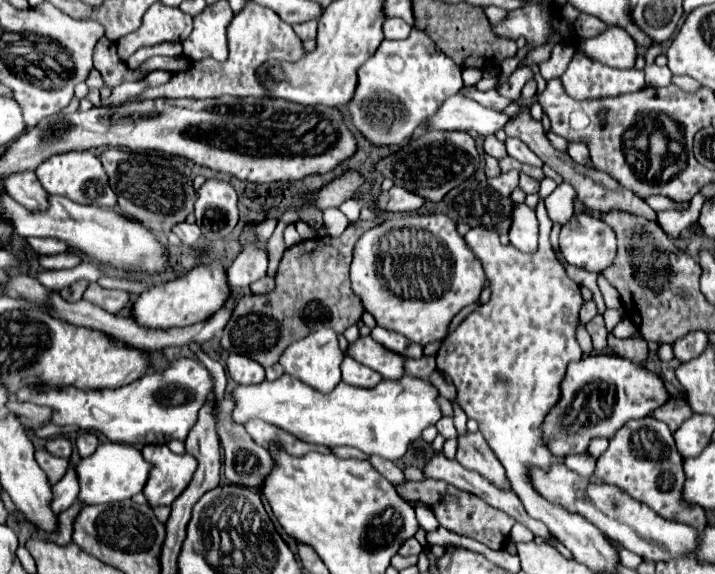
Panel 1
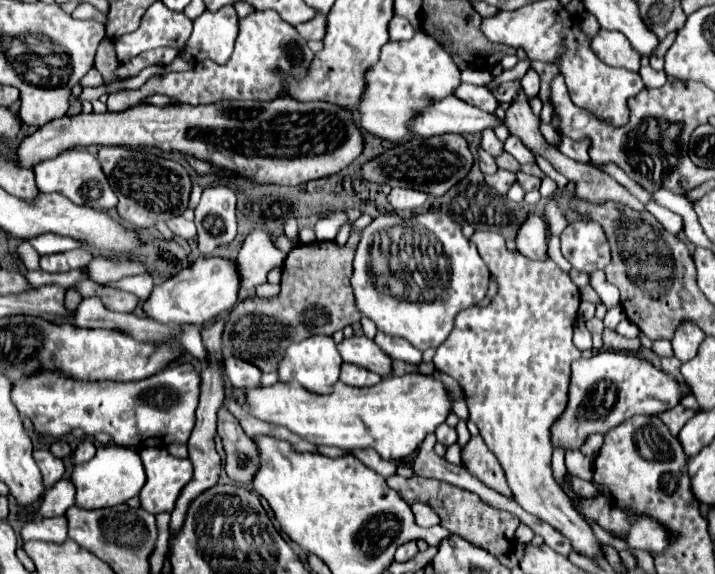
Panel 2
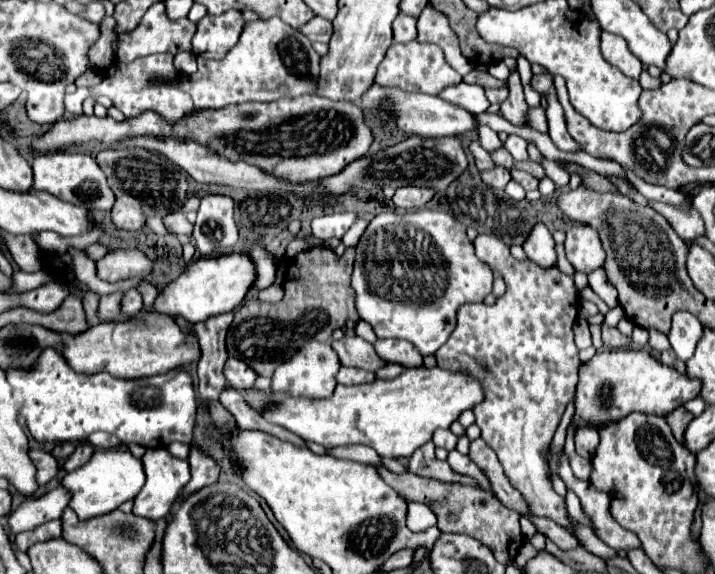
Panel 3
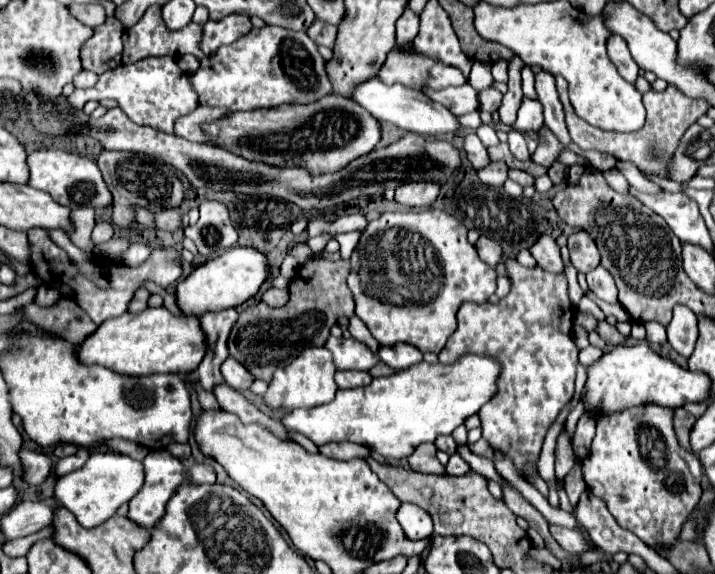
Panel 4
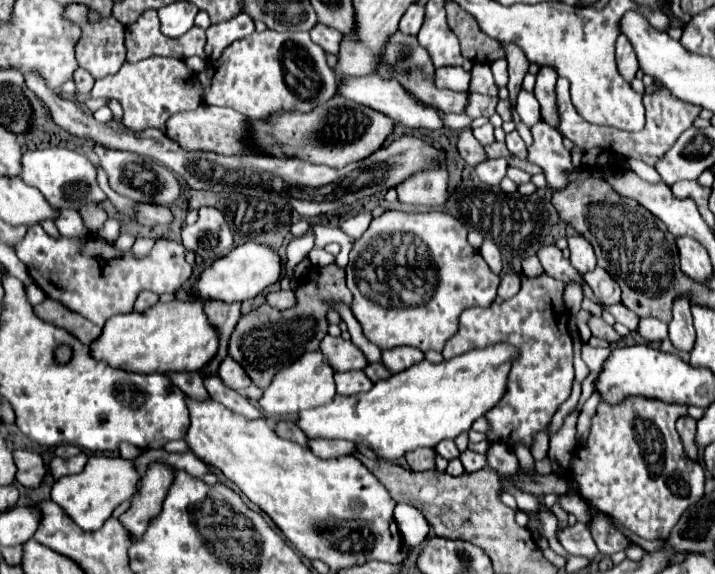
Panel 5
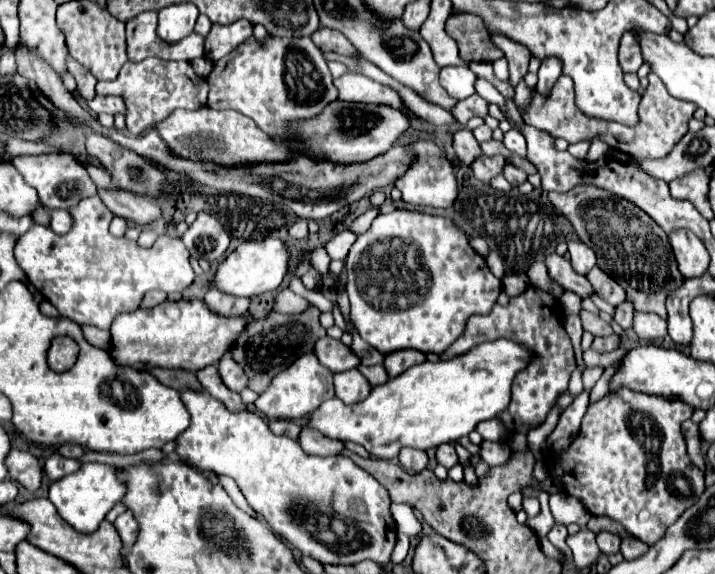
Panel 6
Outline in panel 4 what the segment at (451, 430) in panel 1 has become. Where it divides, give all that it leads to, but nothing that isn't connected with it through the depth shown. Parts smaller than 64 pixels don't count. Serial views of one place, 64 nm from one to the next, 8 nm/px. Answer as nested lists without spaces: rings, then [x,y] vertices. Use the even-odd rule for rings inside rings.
[[[440,436],[434,444],[436,444],[436,448],[438,448],[438,450],[446,452],[448,456],[456,454],[456,442],[454,442],[454,438],[452,438],[452,436]]]

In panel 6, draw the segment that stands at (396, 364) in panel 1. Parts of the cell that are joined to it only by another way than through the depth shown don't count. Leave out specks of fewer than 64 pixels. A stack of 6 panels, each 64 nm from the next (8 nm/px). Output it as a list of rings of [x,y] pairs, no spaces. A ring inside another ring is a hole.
[[[324,336],[314,344],[314,354],[320,360],[320,364],[332,372],[346,372],[360,364],[360,360],[352,354],[348,346],[330,336]]]

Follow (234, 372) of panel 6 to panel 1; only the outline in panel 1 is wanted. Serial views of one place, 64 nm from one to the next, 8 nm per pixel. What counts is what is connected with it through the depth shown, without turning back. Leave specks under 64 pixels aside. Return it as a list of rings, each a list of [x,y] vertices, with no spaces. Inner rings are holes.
[[[230,354],[226,360],[226,368],[232,380],[242,386],[264,382],[264,368],[260,368],[260,364],[256,364],[254,360],[248,360],[246,356]]]

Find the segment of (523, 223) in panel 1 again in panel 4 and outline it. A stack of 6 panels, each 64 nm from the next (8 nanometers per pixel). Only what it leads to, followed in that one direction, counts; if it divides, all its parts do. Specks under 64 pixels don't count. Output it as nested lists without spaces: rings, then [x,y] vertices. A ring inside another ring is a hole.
[[[550,236],[538,238],[538,242],[530,248],[530,252],[536,258],[538,266],[544,268],[546,272],[564,274],[564,262],[562,262],[562,256],[560,256],[560,248]]]

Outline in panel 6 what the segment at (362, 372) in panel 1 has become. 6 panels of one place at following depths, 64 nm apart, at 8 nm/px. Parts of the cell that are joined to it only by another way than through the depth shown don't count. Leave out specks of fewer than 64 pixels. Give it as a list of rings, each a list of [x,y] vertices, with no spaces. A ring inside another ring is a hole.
[[[346,370],[340,374],[334,374],[334,388],[336,388],[336,396],[344,404],[362,402],[372,390],[368,380],[358,370]]]

